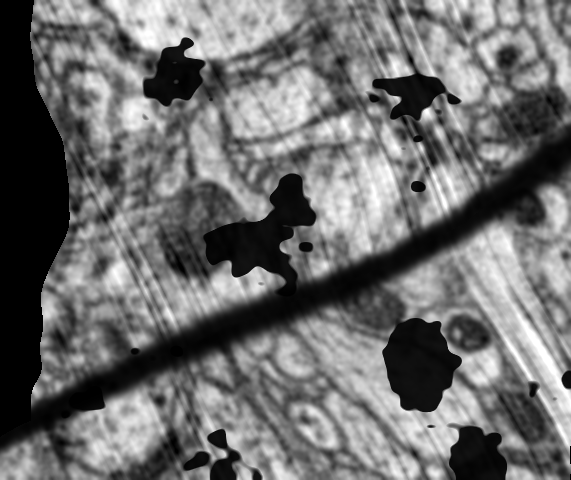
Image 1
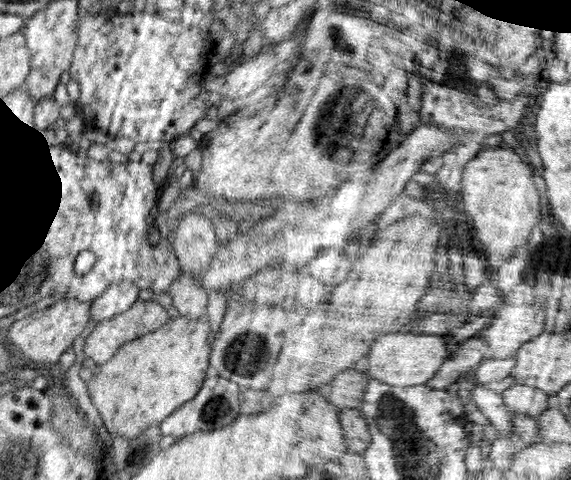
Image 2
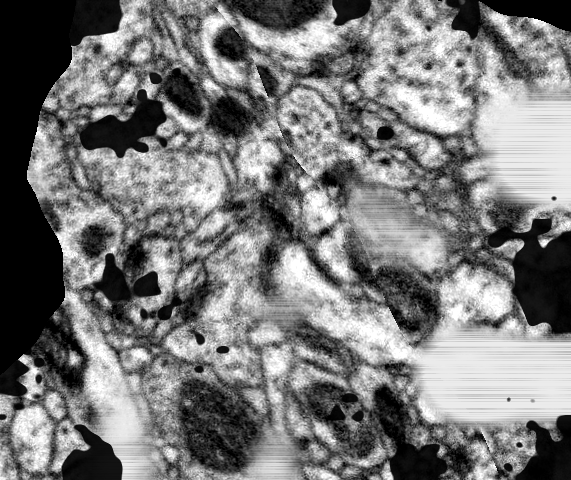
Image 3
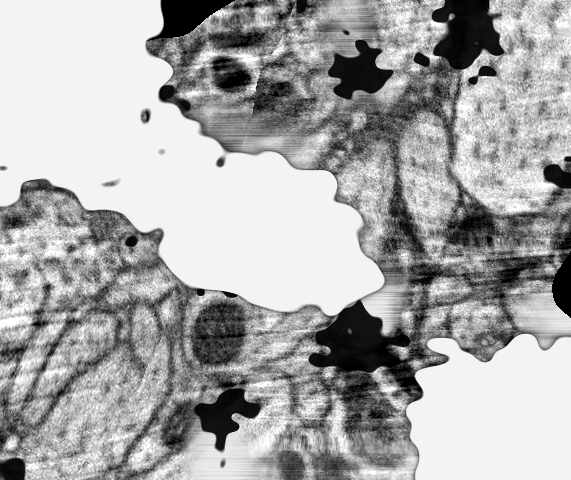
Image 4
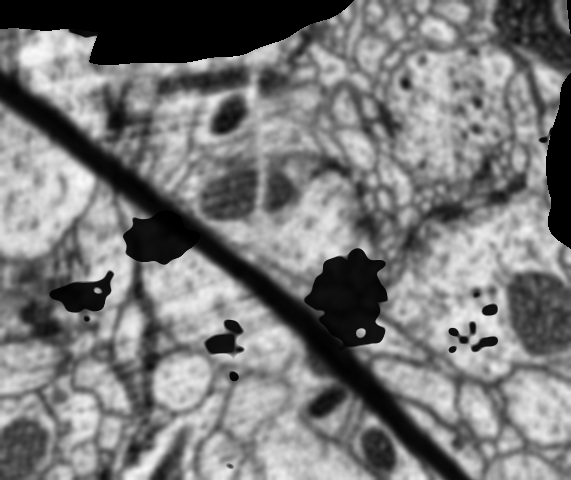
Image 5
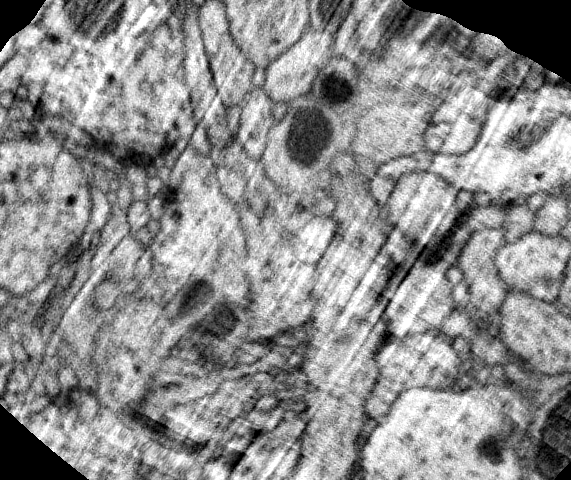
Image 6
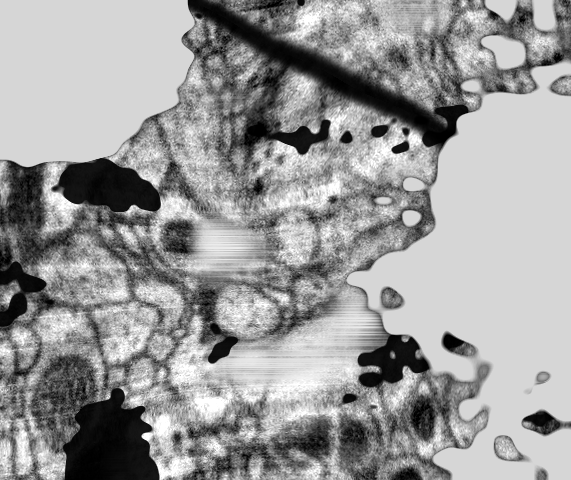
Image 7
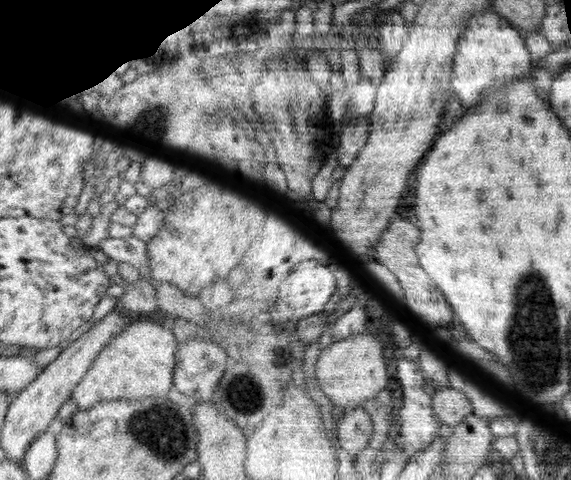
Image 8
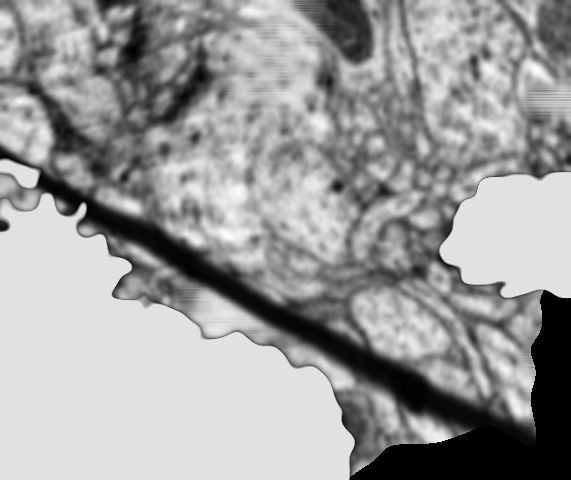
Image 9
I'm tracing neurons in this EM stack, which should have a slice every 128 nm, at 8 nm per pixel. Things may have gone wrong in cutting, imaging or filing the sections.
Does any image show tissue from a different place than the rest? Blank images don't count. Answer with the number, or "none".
3

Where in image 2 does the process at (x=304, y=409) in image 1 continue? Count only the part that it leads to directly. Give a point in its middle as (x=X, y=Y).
(x=117, y=299)

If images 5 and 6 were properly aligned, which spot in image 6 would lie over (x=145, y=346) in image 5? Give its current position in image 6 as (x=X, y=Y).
(x=424, y=278)

